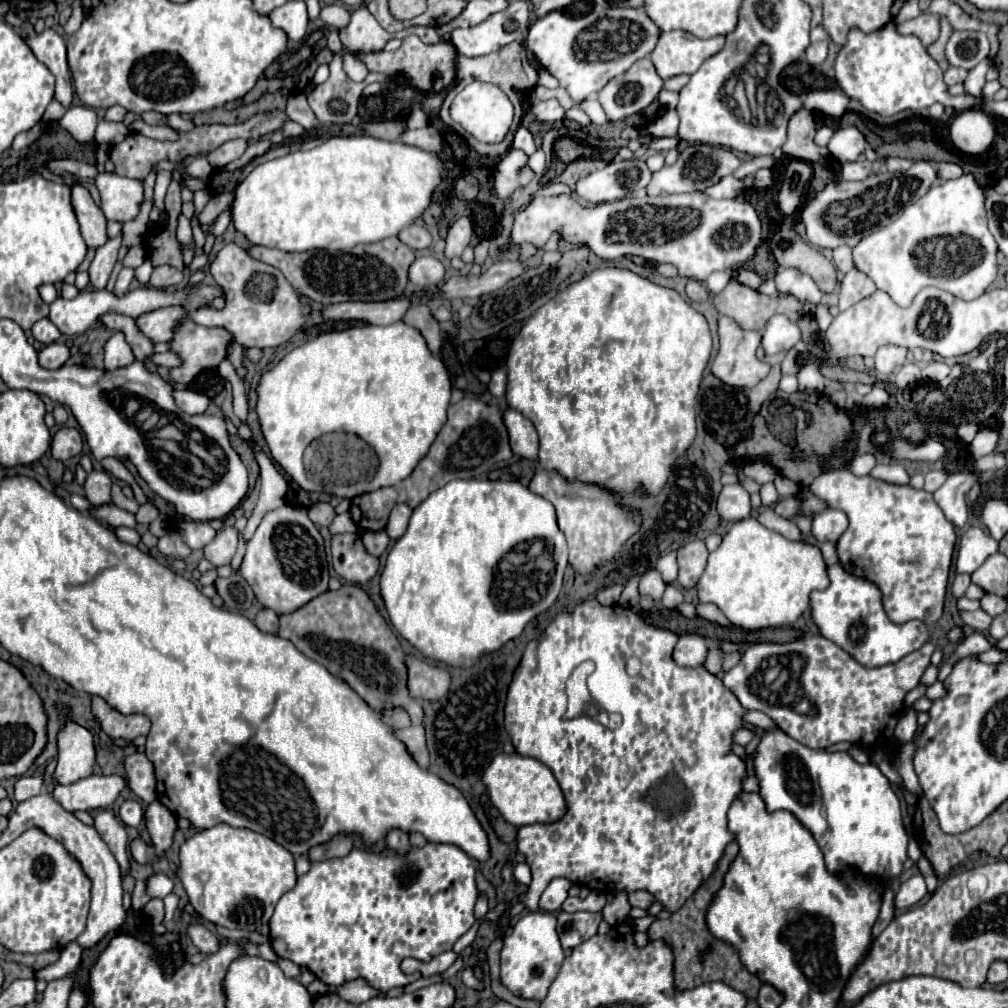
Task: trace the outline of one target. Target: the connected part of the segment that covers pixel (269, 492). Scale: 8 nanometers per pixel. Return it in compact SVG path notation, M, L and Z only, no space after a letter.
M256 452L258 464L260 464L260 498L256 504L254 514L250 516L246 528L244 528L244 540L248 540L252 536L252 532L258 528L264 512L270 512L272 508L278 508L284 504L284 494L288 490L286 480L282 478L282 474L276 470L276 466L272 464L272 460L264 454L264 452Z

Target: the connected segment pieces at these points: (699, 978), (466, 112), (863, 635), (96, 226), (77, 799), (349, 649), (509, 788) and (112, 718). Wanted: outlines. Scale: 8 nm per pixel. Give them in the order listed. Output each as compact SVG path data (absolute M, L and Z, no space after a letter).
M736 842L728 844L728 848L726 848L726 852L724 852L724 856L718 864L718 870L712 874L708 884L704 888L700 888L678 912L674 912L672 918L654 920L648 928L650 940L664 938L666 944L674 950L674 966L676 966L674 980L676 980L678 990L690 990L690 988L696 988L700 984L706 984L708 980L720 980L720 982L726 982L728 986L736 988L738 992L746 994L746 998L750 998L750 1000L758 996L758 990L760 990L762 982L746 970L746 966L740 962L738 950L732 944L716 938L706 926L706 912L708 912L710 904L714 902L716 892L722 888L724 876L726 876L730 864L736 860L738 850L740 848L738 848Z
M472 82L454 98L450 114L456 122L464 126L464 130L468 130L480 142L502 142L512 124L514 110L508 96L498 86L488 82Z
M840 564L828 568L830 586L826 590L814 590L810 594L812 622L820 628L820 634L836 642L842 650L852 654L862 666L876 668L890 662L898 662L910 652L916 652L928 640L928 628L920 620L894 624L882 606L880 588L864 578L846 572Z
M72 184L70 190L72 190L72 206L76 212L82 236L88 248L98 248L100 244L104 244L104 240L108 240L106 218L102 210L96 206L96 202L92 200L90 192L82 184Z
M56 758L50 760L44 770L44 782L54 784L52 798L68 812L76 810L102 810L108 808L120 794L124 782L120 776L88 776L74 784L60 784L54 778Z
M346 582L334 592L328 590L316 596L296 612L280 616L278 634L292 640L300 652L342 678L374 710L402 708L410 714L412 724L422 724L424 710L408 690L404 650L392 628L378 614L374 602L360 586Z
M500 752L484 770L482 784L486 786L492 804L498 808L504 820L514 826L526 826L534 822L556 822L566 812L564 796L554 774L536 758L520 756L516 752Z
M100 696L92 698L92 710L96 718L100 720L106 734L112 738L126 738L134 740L138 736L146 736L150 730L150 720L144 714L120 714L114 706L110 706L106 700L100 700Z

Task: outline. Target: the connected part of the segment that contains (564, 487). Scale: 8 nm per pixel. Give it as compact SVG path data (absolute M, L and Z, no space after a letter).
M538 470L534 478L530 480L528 488L534 494L554 504L558 526L566 534L566 540L568 540L570 564L580 574L590 572L594 566L604 564L604 560L610 560L620 550L624 540L628 540L628 536L632 536L632 532L638 530L638 518L632 518L630 514L620 510L614 504L614 494L610 494L604 488L582 484L582 482L570 484L562 476L548 470Z

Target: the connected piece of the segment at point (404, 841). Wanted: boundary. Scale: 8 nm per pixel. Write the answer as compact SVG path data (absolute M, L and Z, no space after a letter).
M392 830L388 836L386 836L386 844L390 850L398 852L400 856L406 856L410 850L412 850L412 844L408 840L408 834L404 834L402 830Z

